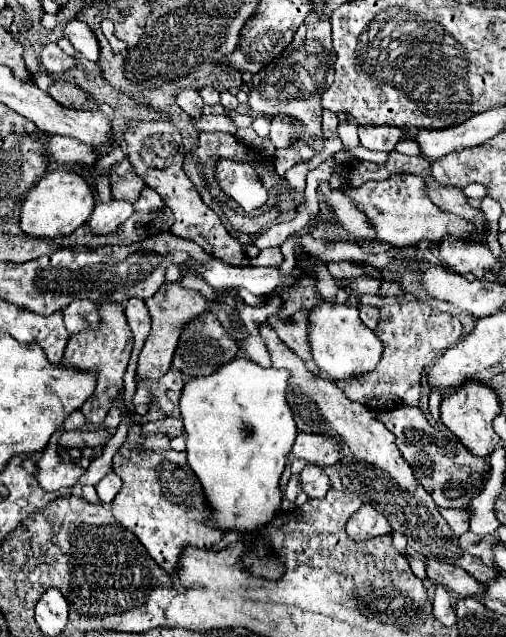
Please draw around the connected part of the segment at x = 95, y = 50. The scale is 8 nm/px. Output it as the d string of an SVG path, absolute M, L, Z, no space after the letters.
M71 19L65 25L65 37L71 41L71 45L87 59L97 61L99 59L99 43L93 35L93 31L87 27L87 23L79 19Z

